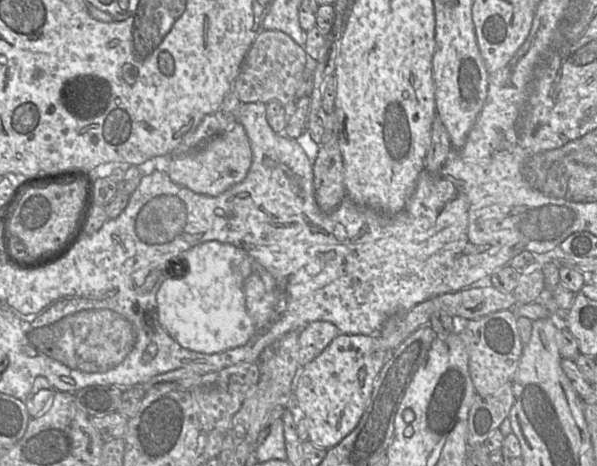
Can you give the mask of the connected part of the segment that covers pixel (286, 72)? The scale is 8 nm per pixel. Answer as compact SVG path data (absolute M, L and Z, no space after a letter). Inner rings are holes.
M263 30L255 38L241 64L234 81L233 89L242 103L279 101L282 105L292 100L301 85L303 72L307 63L307 53L290 36L278 30Z

